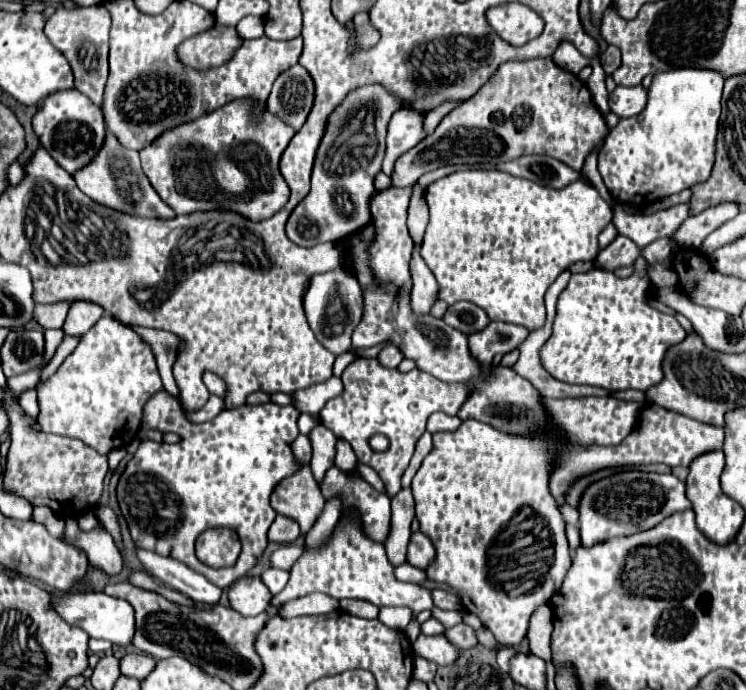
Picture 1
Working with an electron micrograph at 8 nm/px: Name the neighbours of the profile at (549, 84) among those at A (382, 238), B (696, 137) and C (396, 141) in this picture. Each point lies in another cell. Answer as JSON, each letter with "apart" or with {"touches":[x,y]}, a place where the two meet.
{"A":{"touches":[401,186]},"B":{"touches":[603,139]},"C":{"touches":[405,152]}}

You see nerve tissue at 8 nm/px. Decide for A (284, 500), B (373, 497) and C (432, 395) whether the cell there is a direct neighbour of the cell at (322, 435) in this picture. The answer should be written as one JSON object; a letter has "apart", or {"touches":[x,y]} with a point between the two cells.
{"A":{"touches":[309,461]},"B":{"touches":[325,474]},"C":{"touches":[329,430]}}

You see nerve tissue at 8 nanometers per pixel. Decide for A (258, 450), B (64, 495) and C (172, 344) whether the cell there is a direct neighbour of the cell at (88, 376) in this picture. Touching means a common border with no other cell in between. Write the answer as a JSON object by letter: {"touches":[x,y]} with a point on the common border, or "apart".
{"A":{"touches":[151,396]},"B":{"touches":[74,438]},"C":{"touches":[153,353]}}

